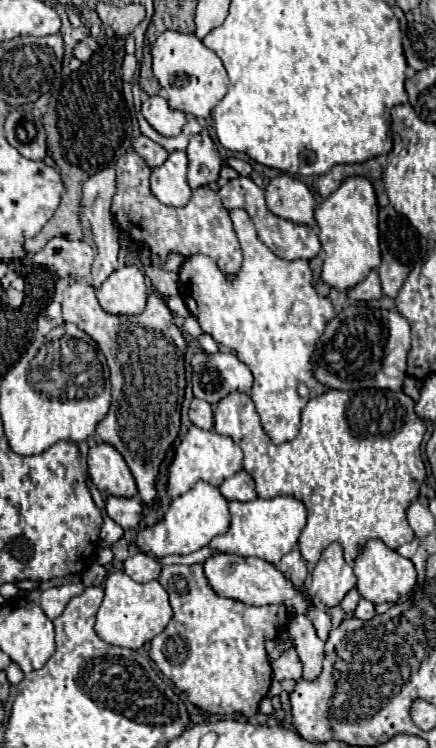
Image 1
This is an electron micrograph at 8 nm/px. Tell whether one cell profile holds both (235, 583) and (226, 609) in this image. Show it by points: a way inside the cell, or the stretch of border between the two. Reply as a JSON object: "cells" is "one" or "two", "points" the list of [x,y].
{"cells":"two","points":[[201,564],[208,584],[218,596],[237,600],[248,606],[255,607],[282,603],[294,615]]}

